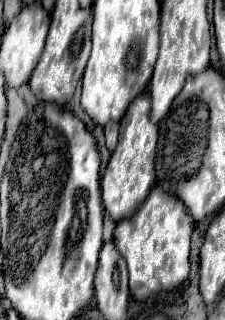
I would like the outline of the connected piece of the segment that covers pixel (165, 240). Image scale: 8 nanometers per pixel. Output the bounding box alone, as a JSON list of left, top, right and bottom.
[114,186,194,300]

